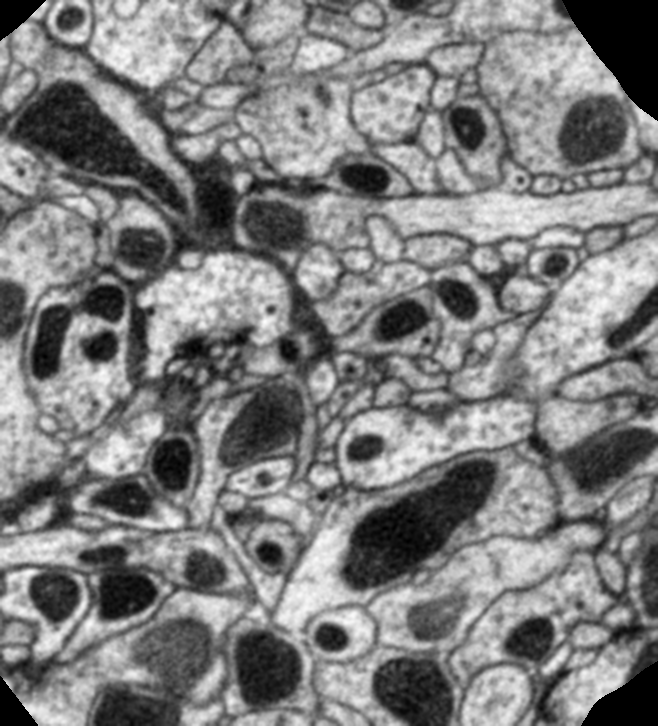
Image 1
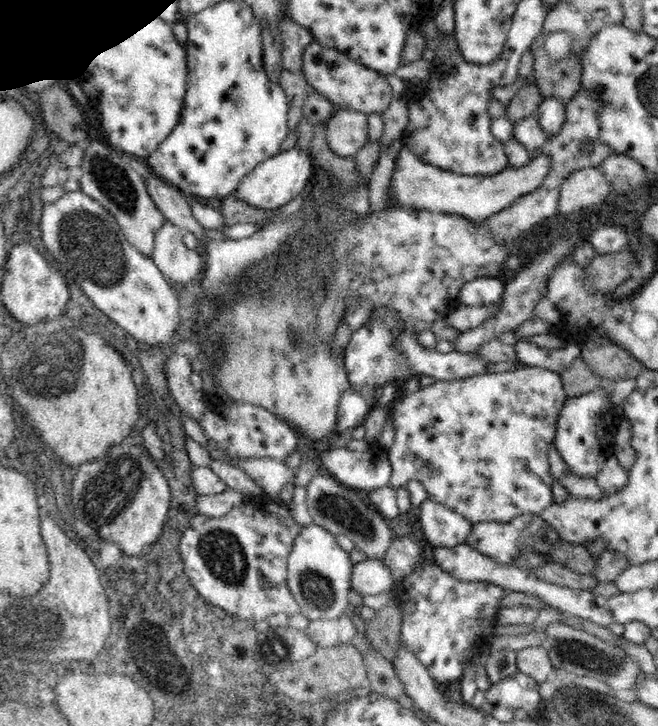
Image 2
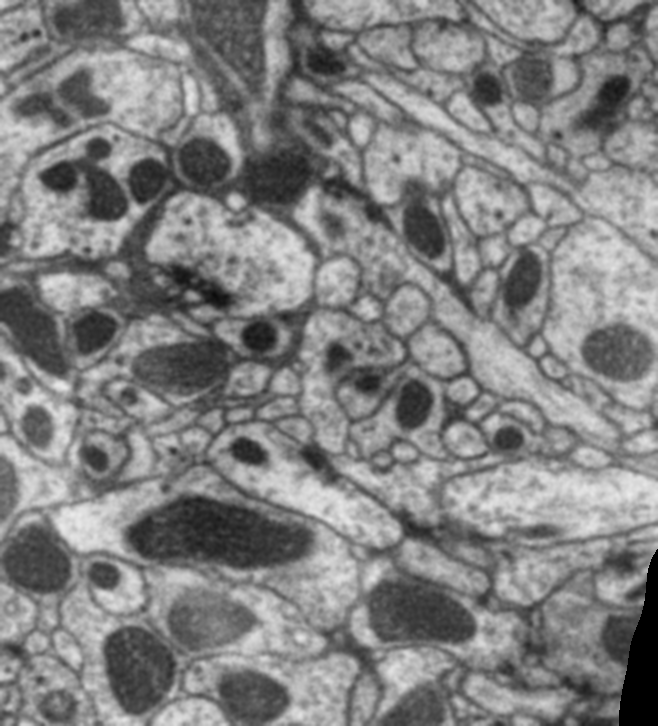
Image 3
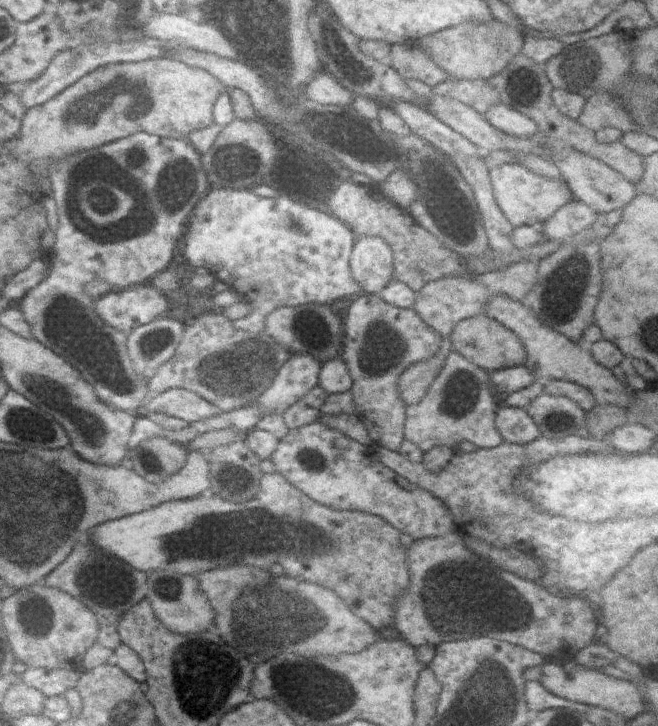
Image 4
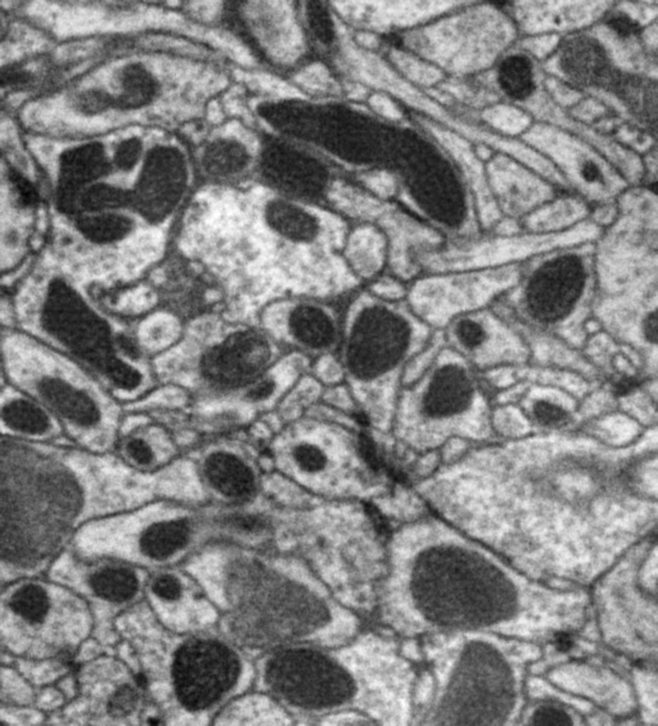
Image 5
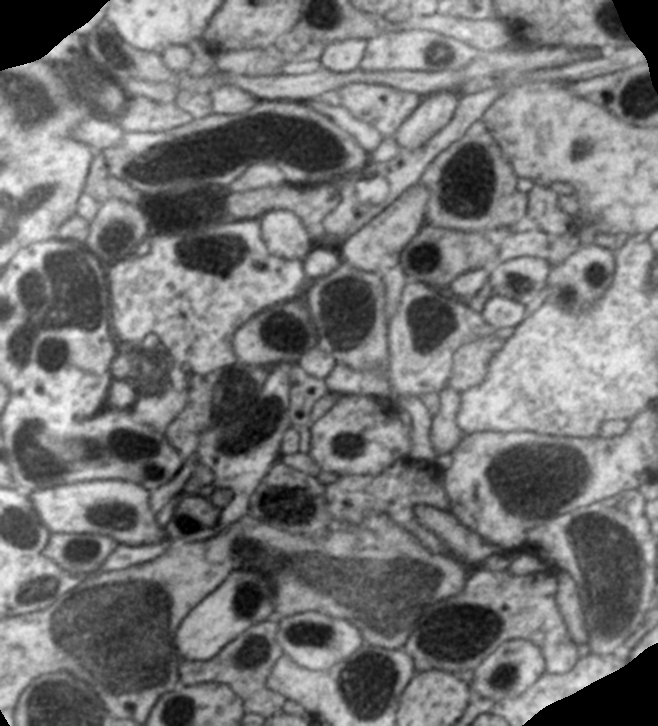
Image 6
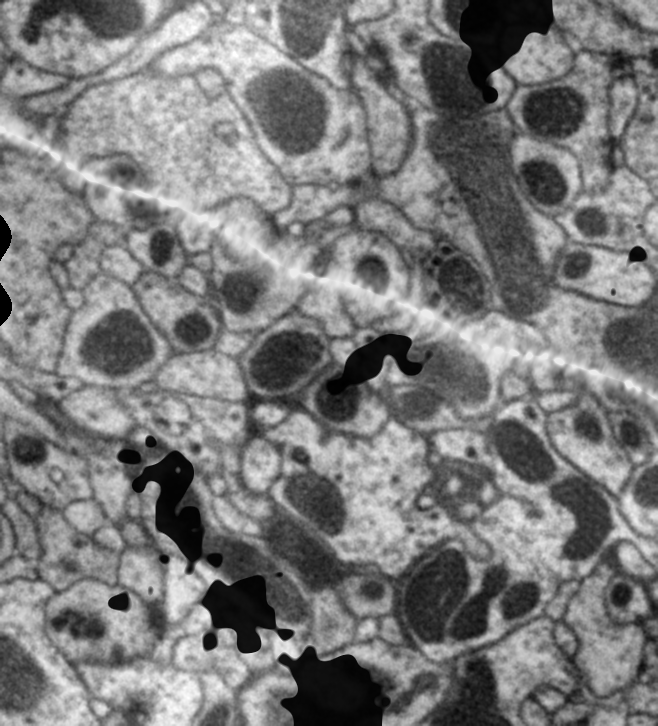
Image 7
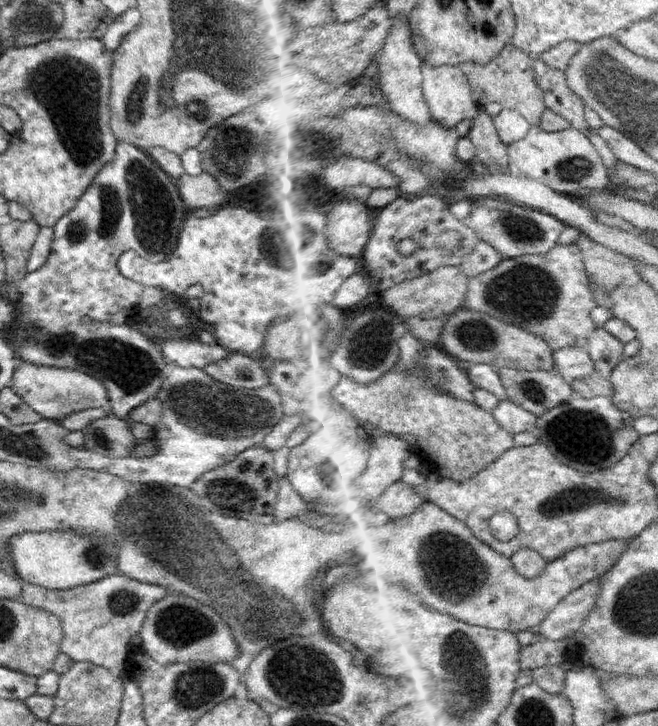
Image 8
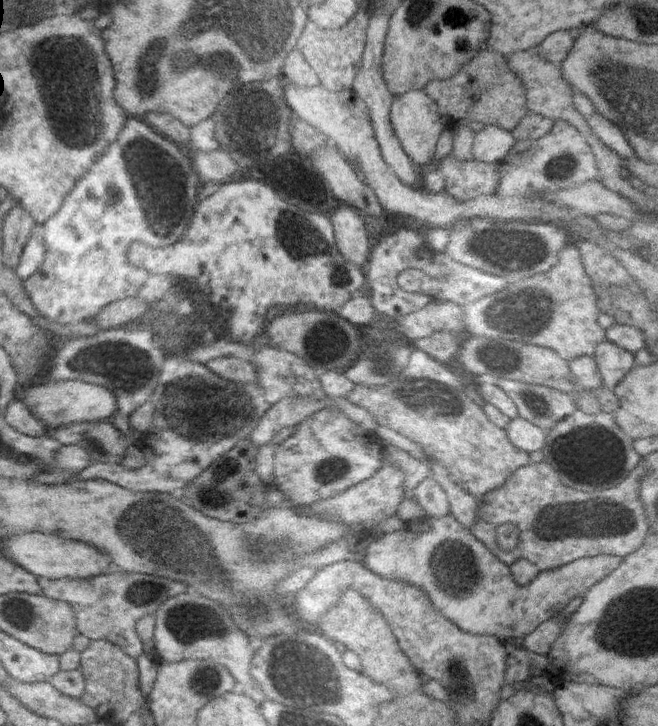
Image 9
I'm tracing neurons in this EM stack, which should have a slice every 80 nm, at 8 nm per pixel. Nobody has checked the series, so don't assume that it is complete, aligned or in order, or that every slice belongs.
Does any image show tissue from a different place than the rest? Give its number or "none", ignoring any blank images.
2

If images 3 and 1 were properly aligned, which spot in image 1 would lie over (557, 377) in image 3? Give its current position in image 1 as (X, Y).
(553, 190)

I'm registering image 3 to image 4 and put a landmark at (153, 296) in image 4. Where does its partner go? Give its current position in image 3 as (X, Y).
(104, 283)

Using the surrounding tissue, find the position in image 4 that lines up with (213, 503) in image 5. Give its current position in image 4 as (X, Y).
(216, 509)

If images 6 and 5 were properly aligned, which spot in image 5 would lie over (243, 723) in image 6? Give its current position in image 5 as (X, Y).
(77, 643)

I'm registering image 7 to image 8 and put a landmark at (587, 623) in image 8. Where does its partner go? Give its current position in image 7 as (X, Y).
(178, 11)

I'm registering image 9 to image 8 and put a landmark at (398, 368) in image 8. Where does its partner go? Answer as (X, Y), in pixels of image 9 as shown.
(414, 383)

